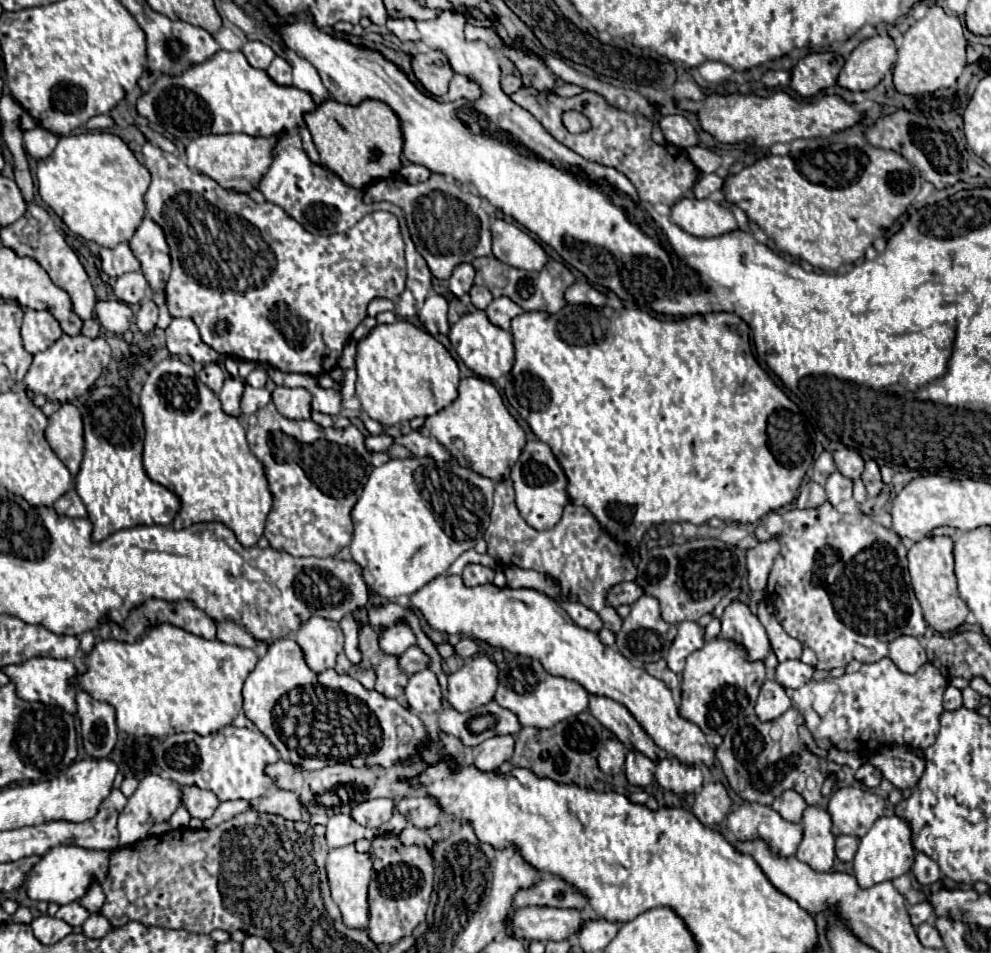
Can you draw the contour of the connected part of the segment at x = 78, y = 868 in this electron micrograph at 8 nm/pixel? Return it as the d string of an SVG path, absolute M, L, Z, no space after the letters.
M55 846L51 848L27 876L25 888L31 900L55 902L59 906L79 902L93 882L103 882L109 872L109 852L87 850L79 846Z

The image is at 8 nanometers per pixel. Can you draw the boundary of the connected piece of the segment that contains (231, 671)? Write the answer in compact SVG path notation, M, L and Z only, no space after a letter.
M161 624L149 630L135 644L123 644L117 640L103 640L93 646L85 656L87 672L77 676L73 682L87 690L93 698L107 702L117 712L119 730L133 736L157 736L175 734L175 732L197 732L201 736L219 732L225 726L231 726L235 718L243 712L243 684L247 676L257 666L259 656L251 648L231 646L219 640L205 640L195 634L189 634L177 626Z

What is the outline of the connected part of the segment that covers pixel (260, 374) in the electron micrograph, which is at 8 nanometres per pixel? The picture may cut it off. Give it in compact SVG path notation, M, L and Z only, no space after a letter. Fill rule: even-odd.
M255 368L255 370L247 376L245 382L251 384L251 386L255 386L255 388L263 388L263 386L267 384L267 372L261 370L261 368Z

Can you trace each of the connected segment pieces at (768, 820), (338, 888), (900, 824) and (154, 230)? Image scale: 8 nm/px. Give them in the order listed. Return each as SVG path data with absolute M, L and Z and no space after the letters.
M745 804L727 816L729 830L739 838L763 838L779 856L791 856L801 842L801 824L783 820L771 806Z
M343 846L329 850L327 856L327 874L333 902L339 906L345 926L365 930L369 928L369 902L367 902L367 886L371 880L371 858L369 854L359 854L355 846Z
M881 816L869 830L859 840L859 850L855 854L853 866L855 866L855 876L861 888L871 888L879 882L895 880L903 874L907 874L915 862L915 848L911 842L911 826L899 816Z
M145 216L141 226L137 228L137 234L131 238L129 246L137 260L141 262L143 274L152 292L164 291L171 274L171 256L163 228L155 220Z

